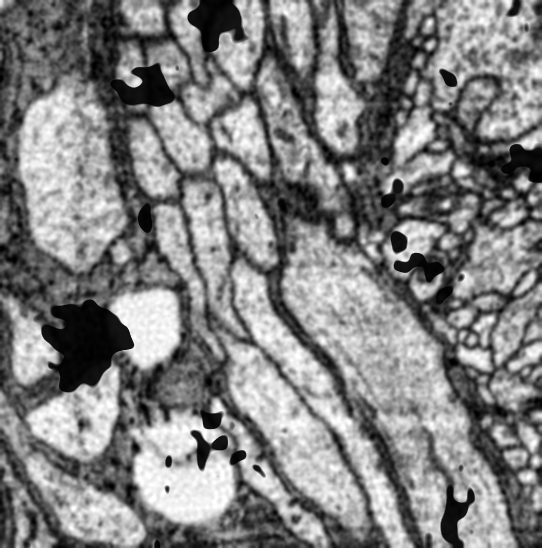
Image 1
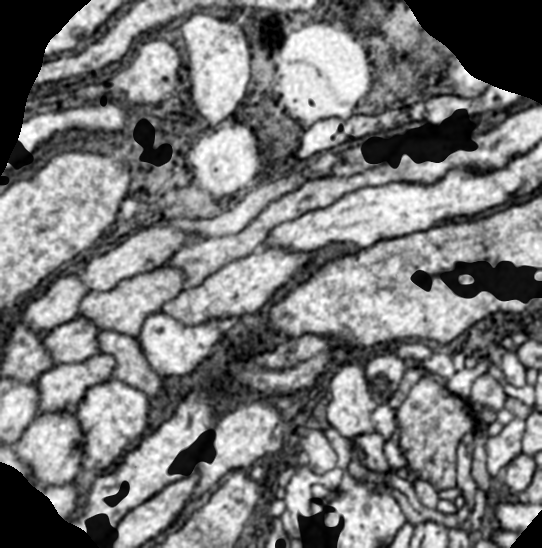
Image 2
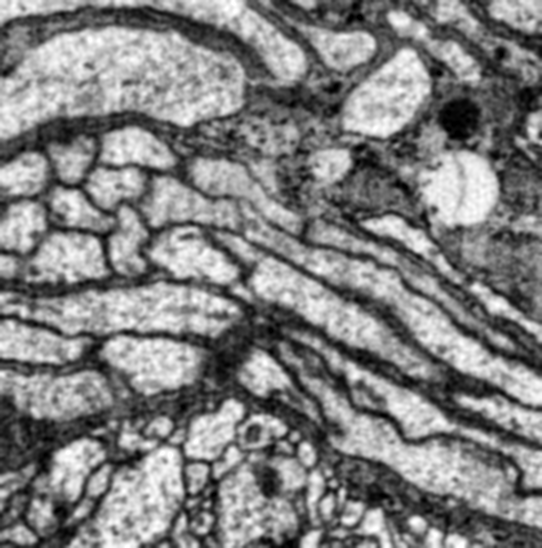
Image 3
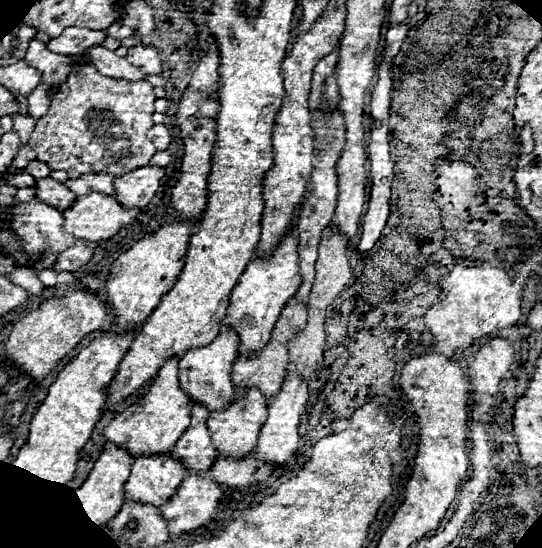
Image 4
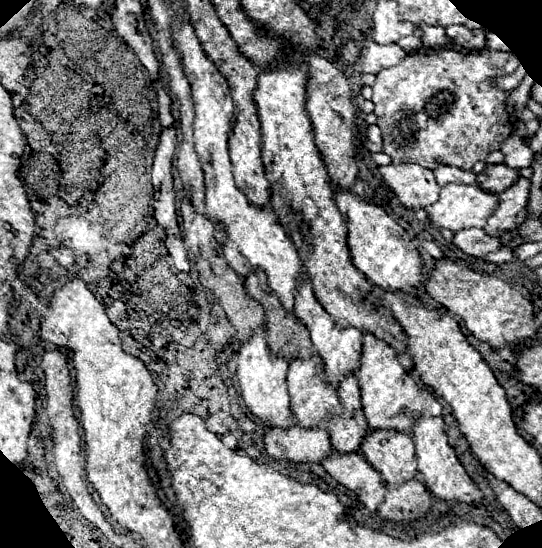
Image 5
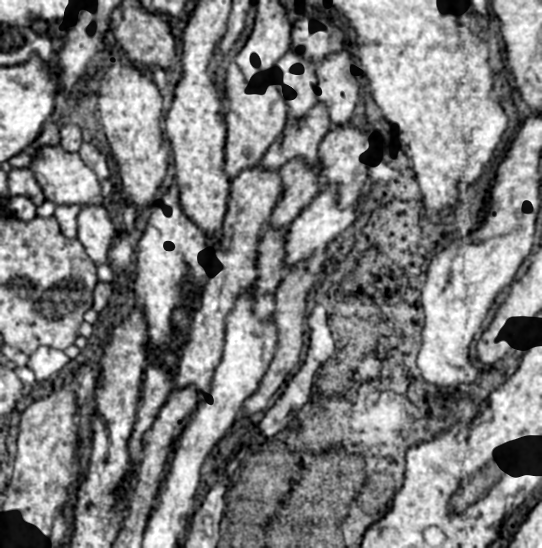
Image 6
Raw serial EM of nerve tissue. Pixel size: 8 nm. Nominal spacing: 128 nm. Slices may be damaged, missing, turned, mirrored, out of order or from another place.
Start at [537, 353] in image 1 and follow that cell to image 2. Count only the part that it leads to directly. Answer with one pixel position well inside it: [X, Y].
[515, 372]

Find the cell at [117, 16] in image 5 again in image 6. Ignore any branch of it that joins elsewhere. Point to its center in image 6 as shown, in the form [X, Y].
[199, 547]

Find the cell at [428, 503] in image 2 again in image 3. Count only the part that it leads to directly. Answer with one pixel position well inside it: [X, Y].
[201, 526]

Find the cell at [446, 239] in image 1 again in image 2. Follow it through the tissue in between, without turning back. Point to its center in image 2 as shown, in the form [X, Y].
[385, 422]

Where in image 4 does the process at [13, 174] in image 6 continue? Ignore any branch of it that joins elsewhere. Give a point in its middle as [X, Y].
[57, 194]

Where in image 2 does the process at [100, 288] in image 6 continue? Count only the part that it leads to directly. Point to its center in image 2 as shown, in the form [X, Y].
[440, 364]

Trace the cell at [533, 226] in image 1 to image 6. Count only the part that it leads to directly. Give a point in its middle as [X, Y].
[29, 282]

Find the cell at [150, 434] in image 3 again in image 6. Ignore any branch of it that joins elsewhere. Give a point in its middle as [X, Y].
[91, 157]

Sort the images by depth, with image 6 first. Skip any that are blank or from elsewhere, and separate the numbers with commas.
6, 5, 4, 3, 2, 1

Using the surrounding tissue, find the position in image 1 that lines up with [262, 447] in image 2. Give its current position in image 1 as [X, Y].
[370, 138]

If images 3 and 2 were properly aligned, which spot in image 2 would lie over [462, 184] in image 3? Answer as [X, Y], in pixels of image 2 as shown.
[322, 72]

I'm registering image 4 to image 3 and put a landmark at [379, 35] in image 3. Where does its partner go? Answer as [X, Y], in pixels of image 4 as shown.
[524, 344]

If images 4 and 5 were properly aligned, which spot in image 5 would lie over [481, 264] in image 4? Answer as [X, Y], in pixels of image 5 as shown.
[60, 274]

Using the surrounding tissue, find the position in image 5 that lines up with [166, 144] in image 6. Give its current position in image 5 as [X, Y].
[435, 299]

